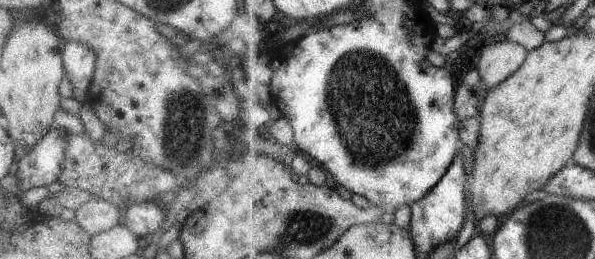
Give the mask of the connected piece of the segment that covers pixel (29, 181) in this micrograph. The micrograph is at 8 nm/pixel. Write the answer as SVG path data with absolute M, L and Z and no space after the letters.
M50 129L34 143L16 163L17 186L21 191L36 187L56 187L56 177L62 171L66 132L63 129Z

